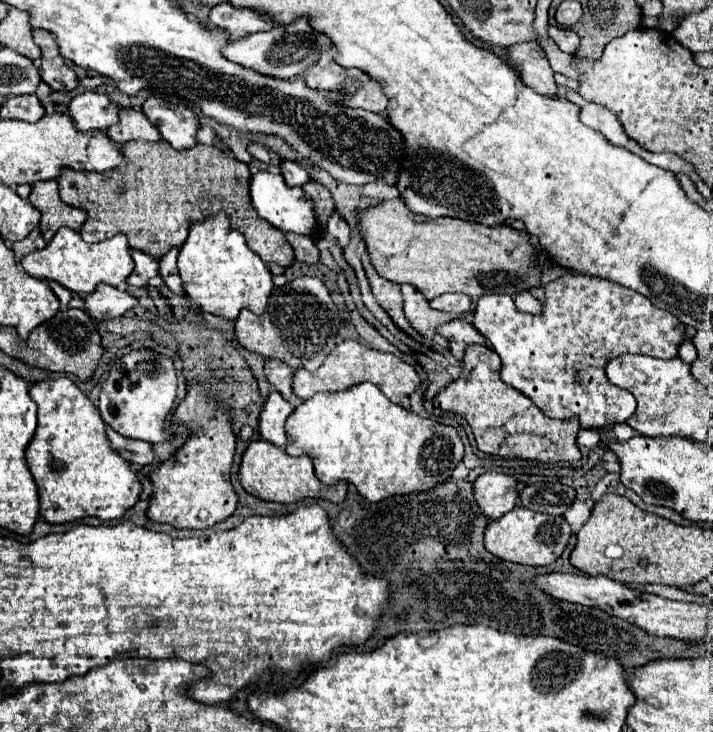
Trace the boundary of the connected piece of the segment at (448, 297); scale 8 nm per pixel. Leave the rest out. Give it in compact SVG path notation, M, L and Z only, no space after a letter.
M446 293L442 297L436 297L430 301L432 309L438 311L446 311L452 315L462 315L470 309L470 299L466 295L458 295L458 293Z

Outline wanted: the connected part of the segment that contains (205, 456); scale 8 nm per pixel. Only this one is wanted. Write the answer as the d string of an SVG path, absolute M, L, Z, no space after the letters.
M194 383L172 415L174 425L188 429L188 439L168 461L160 463L148 475L152 495L146 517L154 523L168 523L176 529L206 529L228 519L236 509L238 495L230 483L236 435L226 407L218 407L218 403L208 395L208 389Z

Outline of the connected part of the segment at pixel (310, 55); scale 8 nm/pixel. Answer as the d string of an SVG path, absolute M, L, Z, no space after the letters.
M296 19L294 23L288 23L288 25L276 25L274 29L266 33L254 33L254 35L250 33L246 37L234 39L222 49L222 55L228 61L238 63L246 69L252 69L260 75L268 75L274 79L290 79L290 77L302 75L302 71L310 67L310 63L318 61L318 51L328 47L332 47L330 39L326 39L326 35L322 33L316 33L308 25L308 19Z

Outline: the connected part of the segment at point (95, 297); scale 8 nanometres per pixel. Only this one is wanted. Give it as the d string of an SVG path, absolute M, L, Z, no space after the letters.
M98 285L94 293L84 297L84 311L94 319L94 321L106 321L124 315L130 311L138 299L134 299L130 293L116 289L112 285Z

